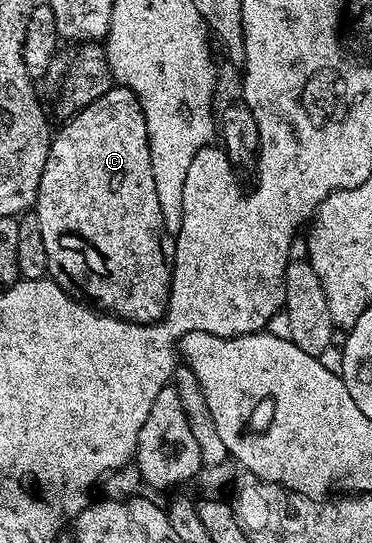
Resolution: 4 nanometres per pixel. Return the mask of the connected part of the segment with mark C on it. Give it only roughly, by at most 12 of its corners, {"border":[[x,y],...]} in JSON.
{"border":[[112,86],[51,137],[47,276],[134,324],[175,241],[145,114]]}

